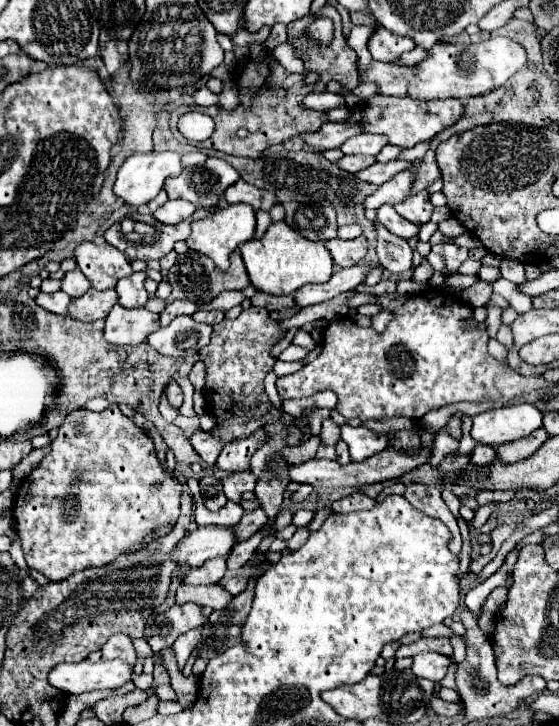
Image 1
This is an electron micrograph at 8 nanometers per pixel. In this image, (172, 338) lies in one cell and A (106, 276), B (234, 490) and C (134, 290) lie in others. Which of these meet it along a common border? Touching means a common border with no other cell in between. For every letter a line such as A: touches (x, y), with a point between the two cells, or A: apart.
A: apart
B: apart
C: apart

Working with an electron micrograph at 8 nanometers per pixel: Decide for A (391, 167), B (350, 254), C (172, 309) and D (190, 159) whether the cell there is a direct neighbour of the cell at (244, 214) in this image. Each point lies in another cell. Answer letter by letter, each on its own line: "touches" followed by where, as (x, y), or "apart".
A: apart
B: apart
C: apart
D: apart

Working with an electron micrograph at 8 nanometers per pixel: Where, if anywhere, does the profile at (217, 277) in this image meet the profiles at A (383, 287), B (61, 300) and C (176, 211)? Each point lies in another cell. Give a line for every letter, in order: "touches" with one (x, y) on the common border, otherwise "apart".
A: apart
B: apart
C: apart

